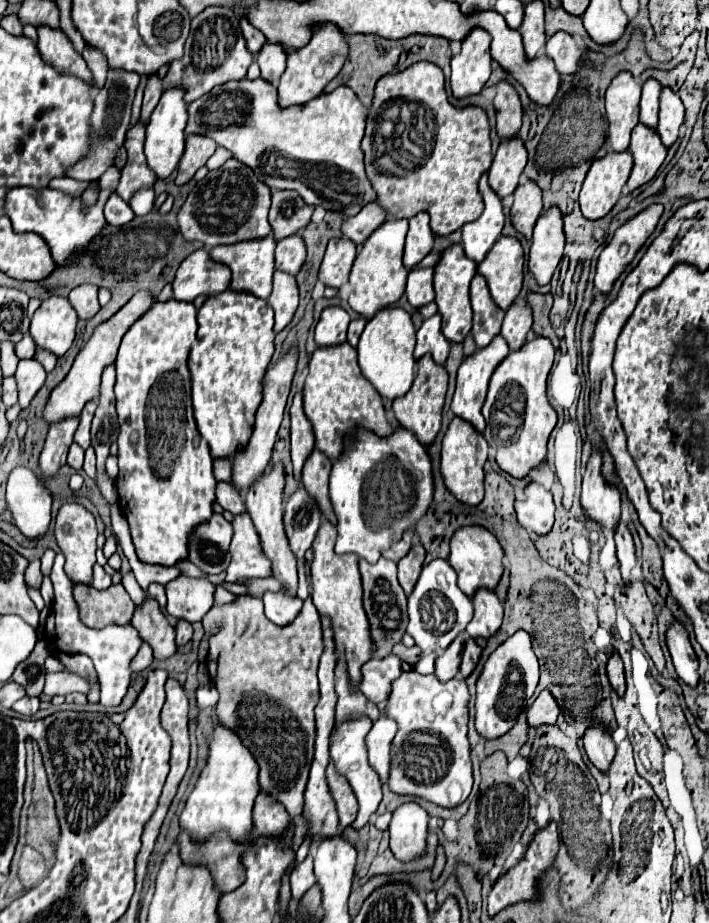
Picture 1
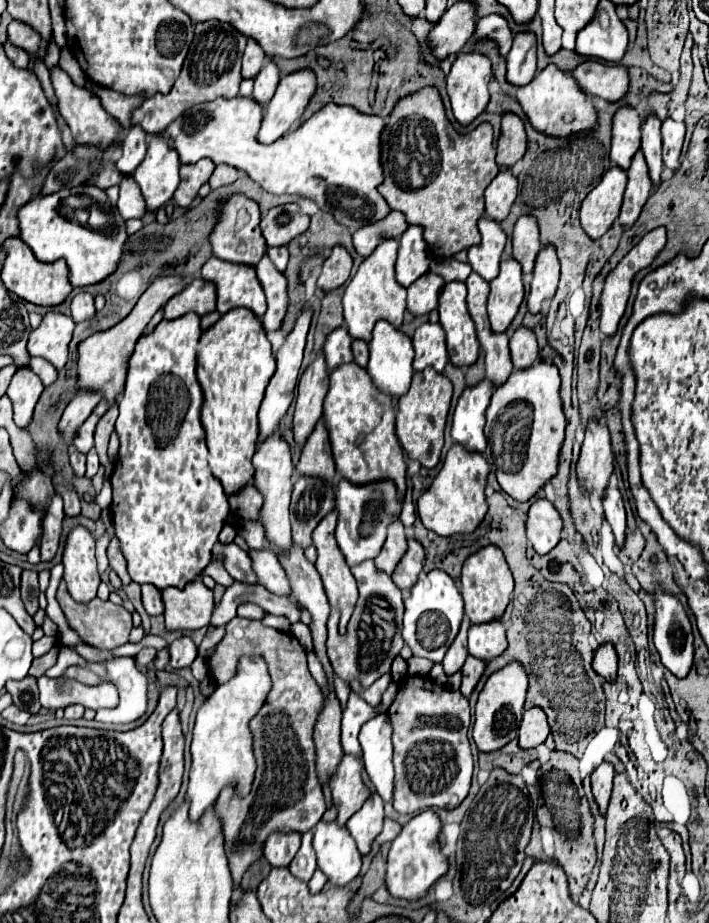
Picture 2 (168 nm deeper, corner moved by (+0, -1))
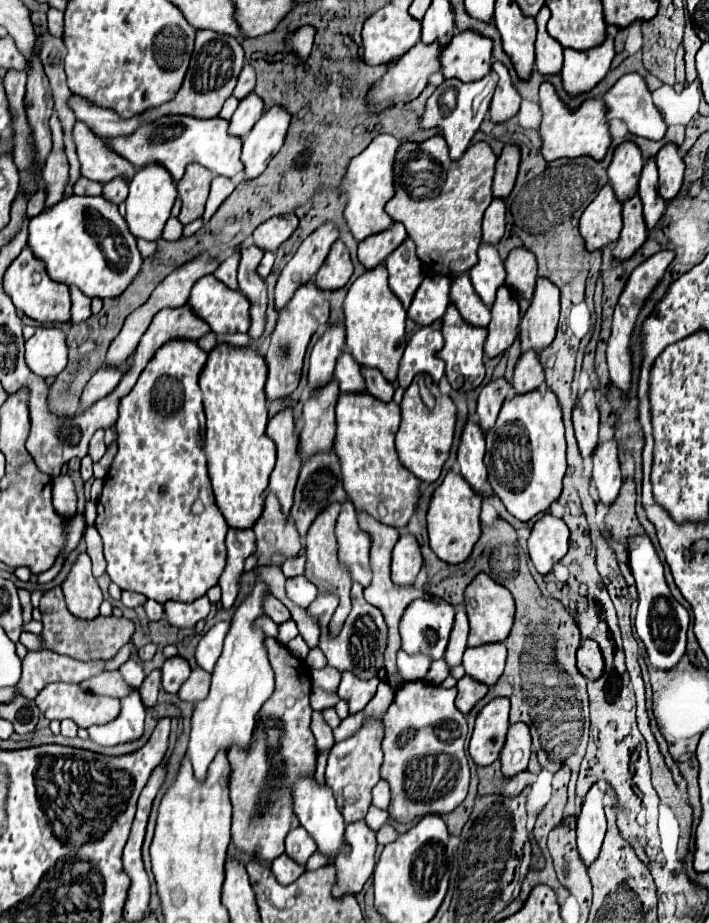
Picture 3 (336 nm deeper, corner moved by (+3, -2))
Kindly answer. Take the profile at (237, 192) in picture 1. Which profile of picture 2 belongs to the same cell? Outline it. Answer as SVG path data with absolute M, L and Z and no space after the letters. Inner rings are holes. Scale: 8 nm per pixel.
M234 193L220 201L220 213L218 221L208 235L208 241L212 245L212 251L216 257L232 263L244 263L244 265L256 265L264 253L266 253L266 241L260 231L260 205L246 197L244 193Z

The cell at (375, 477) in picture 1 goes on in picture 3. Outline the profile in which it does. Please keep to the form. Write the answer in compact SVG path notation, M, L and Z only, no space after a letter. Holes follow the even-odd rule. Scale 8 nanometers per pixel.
M343 502L339 520L337 520L337 540L339 540L339 558L343 566L349 568L351 578L363 588L371 584L371 566L369 566L369 534L363 534L357 526L357 512L353 504Z

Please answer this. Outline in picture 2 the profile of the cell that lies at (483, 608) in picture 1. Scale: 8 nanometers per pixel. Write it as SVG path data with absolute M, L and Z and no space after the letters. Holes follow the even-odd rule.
M498 619L476 625L472 623L468 629L468 653L490 661L506 649L506 629Z

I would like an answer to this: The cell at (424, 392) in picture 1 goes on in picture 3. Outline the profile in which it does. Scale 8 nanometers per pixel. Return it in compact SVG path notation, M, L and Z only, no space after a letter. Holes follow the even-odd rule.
M411 382L411 386L405 390L403 402L401 402L401 428L397 432L397 454L405 468L409 468L419 480L423 482L435 482L443 470L443 464L449 458L451 446L453 446L453 434L455 434L455 422L457 422L457 410L449 396L441 396L437 386L431 386L431 394L435 396L435 410L429 410L421 396L417 382Z

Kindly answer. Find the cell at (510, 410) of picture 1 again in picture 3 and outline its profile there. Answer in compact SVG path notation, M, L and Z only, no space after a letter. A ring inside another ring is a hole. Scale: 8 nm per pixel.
M541 388L537 390L537 394L521 394L511 400L505 400L493 430L489 430L485 438L487 438L485 464L489 470L489 484L493 486L495 496L505 504L507 512L513 514L521 522L529 522L537 514L549 510L549 506L561 494L561 480L567 468L565 464L565 426L563 426L563 414L561 414L557 396L551 390Z

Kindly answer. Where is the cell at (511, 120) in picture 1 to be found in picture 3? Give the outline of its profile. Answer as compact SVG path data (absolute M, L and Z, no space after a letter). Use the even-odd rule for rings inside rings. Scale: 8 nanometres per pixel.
M505 146L503 154L497 160L497 168L495 168L495 182L491 188L493 198L507 200L507 196L511 194L511 190L515 186L517 170L519 170L519 148L517 146Z

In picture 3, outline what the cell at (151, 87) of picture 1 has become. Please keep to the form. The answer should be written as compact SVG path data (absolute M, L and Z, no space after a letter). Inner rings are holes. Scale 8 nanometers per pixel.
M115 178L113 182L109 182L109 184L105 184L103 186L103 198L105 200L109 200L109 202L113 202L113 204L121 204L121 202L125 202L125 198L127 198L127 182L125 182L125 178Z

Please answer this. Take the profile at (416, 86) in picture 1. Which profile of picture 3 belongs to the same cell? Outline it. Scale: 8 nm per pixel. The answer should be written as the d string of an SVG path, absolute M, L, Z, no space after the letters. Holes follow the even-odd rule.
M439 134L421 144L415 144L415 142L401 144L401 150L397 152L397 162L395 162L397 194L387 202L385 210L395 222L401 222L405 226L409 238L417 246L417 258L429 272L437 272L453 278L475 266L477 250L481 246L483 212L493 200L491 184L495 174L495 162L497 162L497 156L493 154L487 142L477 142L469 146L469 150L463 154L459 162L453 162L449 158L447 142Z

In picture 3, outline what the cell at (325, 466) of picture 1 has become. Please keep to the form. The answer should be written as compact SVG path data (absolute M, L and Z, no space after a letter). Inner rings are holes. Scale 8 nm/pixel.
M333 378L321 390L313 390L311 398L303 406L303 430L299 450L303 460L319 450L333 448L335 438L335 404L339 398L339 386Z

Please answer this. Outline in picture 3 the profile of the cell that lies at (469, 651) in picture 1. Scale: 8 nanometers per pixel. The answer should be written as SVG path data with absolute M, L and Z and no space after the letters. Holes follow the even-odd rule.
M463 676L457 682L457 690L459 690L459 694L457 694L455 706L463 714L469 714L473 710L473 706L487 694L487 688L481 686L479 682L473 682L469 676Z

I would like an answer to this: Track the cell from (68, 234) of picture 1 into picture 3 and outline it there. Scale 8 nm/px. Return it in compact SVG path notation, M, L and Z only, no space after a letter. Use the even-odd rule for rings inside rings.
M71 196L67 200L61 200L51 210L41 212L37 218L29 220L29 246L45 262L49 276L55 282L73 284L81 288L83 294L89 298L119 298L131 282L141 272L143 258L137 250L137 240L129 234L127 223L119 213L118 206L105 200L103 196ZM95 216L105 220L111 230L119 234L119 242L115 246L117 256L107 258L101 244L95 240L93 232L89 230L87 218Z

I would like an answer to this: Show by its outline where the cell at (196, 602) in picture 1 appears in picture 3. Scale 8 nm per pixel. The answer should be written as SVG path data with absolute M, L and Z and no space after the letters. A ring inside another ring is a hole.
M203 596L197 602L185 606L181 602L167 602L165 604L165 616L169 620L169 624L177 626L177 628L193 628L199 620L207 618L209 614L209 598Z

